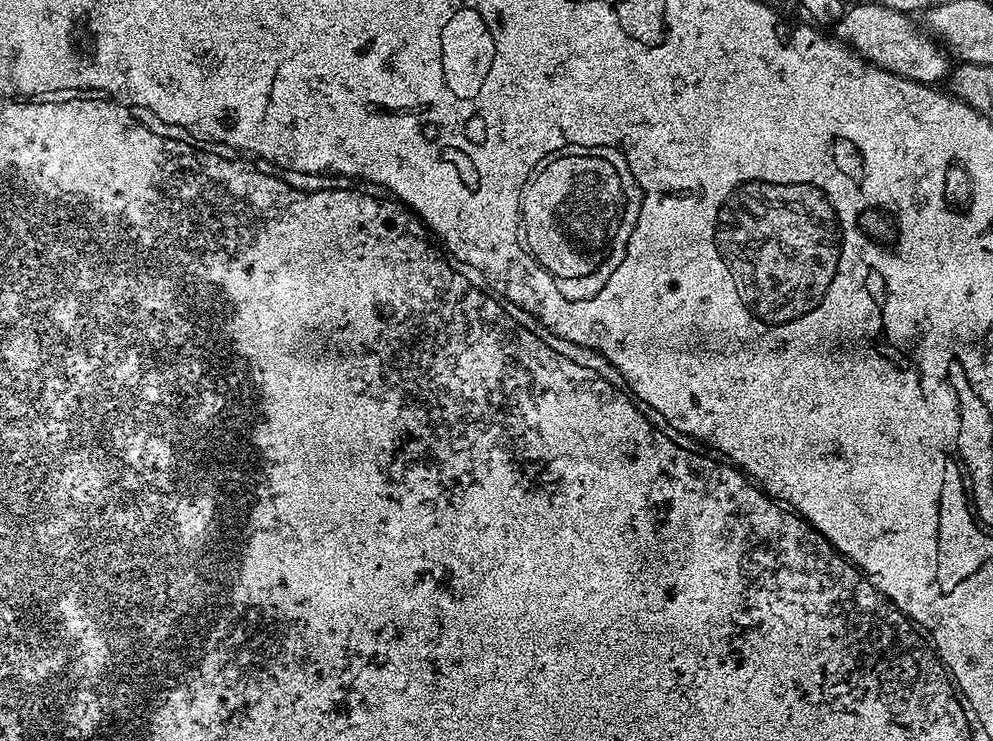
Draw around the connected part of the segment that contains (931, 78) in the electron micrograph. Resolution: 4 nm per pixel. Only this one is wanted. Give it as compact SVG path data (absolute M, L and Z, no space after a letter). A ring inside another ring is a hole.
M882 2L856 4L853 8L852 5L845 7L842 18L834 25L834 35L837 40L870 61L875 68L932 86L937 83L935 80L943 81L947 77L950 56L919 23L916 25L912 20L915 19L909 13L890 10L890 6Z

